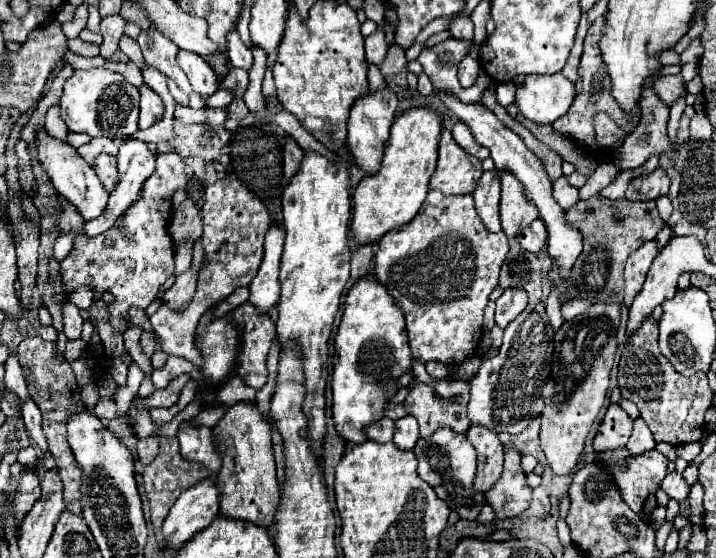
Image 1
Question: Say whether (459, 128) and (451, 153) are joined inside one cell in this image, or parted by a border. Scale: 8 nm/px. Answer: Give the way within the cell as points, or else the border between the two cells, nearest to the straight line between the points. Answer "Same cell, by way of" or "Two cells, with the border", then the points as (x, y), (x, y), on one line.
Two cells, with the border (452, 132), (452, 137), (456, 140), (456, 143), (466, 153), (473, 155), (482, 162)

